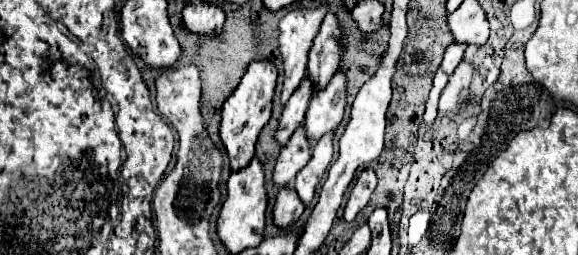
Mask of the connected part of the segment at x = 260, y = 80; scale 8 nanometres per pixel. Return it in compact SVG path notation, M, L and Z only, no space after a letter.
M253 61L243 75L237 89L227 97L221 113L221 139L229 155L229 163L233 171L249 165L255 155L255 143L259 131L267 125L273 111L273 93L277 85L277 67L271 61Z

